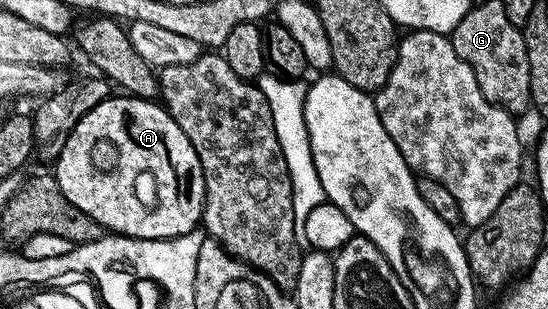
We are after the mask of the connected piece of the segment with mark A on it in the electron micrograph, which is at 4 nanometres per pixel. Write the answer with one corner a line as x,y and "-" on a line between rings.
114,94
100,102
100,106
88,110
88,114
76,122
64,150
58,155
56,167
58,185
64,198
111,233
137,240
171,240
199,227
202,207
206,205
200,158
184,130
180,130
165,107
154,100

